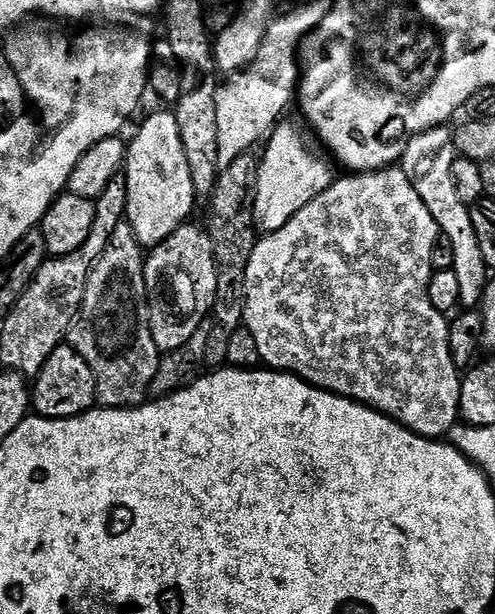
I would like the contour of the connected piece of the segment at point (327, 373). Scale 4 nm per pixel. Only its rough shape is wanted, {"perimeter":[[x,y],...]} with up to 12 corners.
{"perimeter":[[400,167],[247,262],[262,365],[448,437],[439,229]]}

